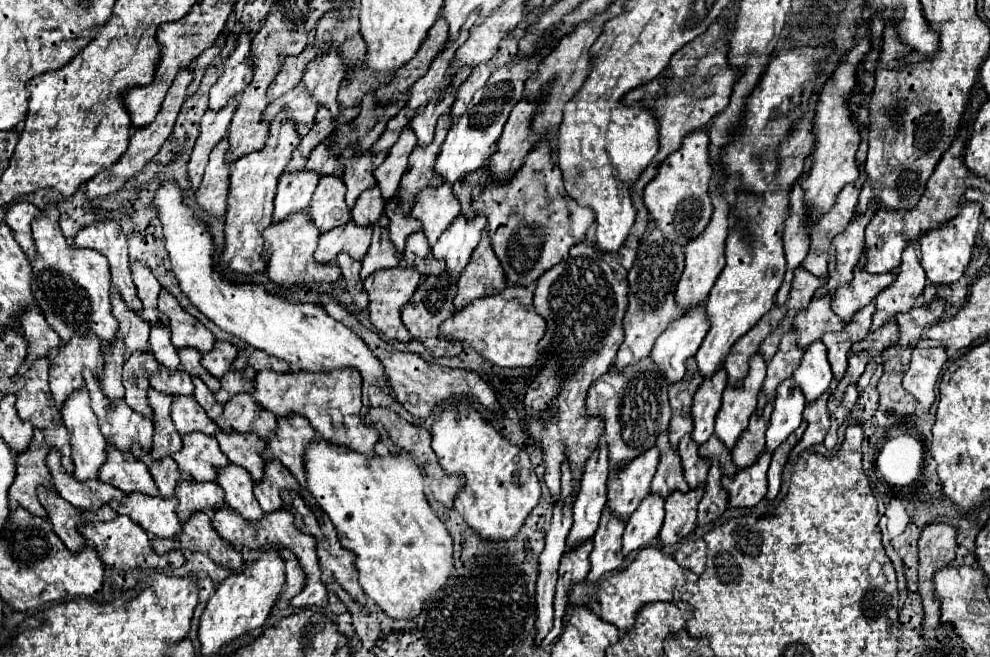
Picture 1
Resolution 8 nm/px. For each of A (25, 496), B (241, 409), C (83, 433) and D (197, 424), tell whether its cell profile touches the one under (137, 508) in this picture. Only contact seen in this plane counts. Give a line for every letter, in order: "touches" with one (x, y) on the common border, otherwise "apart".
A: apart
B: apart
C: apart
D: apart

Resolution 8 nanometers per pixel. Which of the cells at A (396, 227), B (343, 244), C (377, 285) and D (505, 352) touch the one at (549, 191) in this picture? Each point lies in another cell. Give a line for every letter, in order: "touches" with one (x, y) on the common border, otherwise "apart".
A: apart
B: apart
C: apart
D: touches (520, 285)

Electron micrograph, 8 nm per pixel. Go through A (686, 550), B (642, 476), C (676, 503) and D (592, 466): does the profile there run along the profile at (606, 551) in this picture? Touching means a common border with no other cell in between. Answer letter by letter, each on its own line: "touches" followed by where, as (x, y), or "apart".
A: apart
B: touches (614, 515)
C: apart
D: touches (598, 524)

